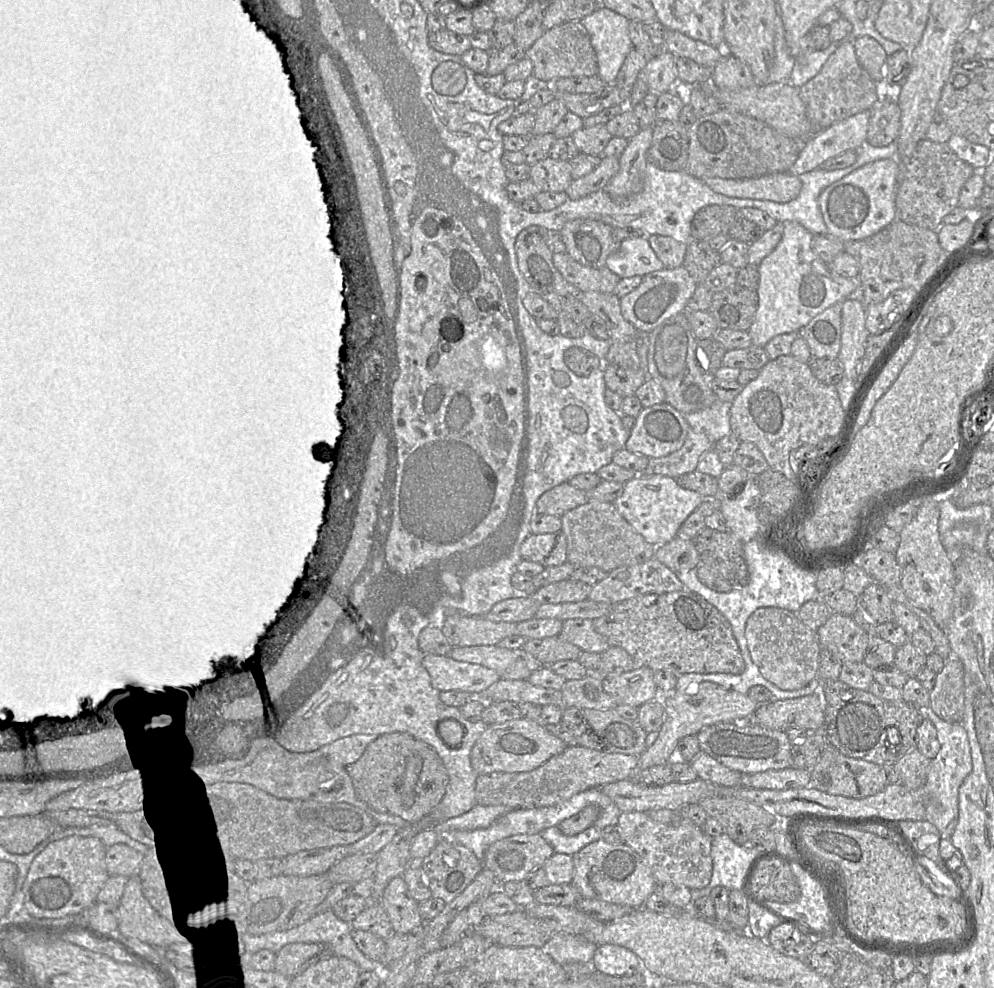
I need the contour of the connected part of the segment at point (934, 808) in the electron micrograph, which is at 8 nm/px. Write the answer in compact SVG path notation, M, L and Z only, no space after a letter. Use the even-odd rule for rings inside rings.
M930 707L923 710L923 715L934 724L941 746L937 756L930 762L926 782L921 787L922 796L926 799L925 820L932 823L944 837L950 838L958 822L959 787L972 771L970 744L962 722L947 722Z

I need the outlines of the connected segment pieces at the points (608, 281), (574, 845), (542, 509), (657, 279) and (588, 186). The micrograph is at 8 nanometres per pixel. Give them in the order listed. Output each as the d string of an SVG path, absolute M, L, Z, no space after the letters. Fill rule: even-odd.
M566 252L553 253L553 262L564 279L580 292L614 293L620 281L620 277L606 266L602 268L584 266Z
M592 825L579 834L566 836L561 833L558 826L553 826L542 831L540 835L553 847L555 853L573 856L583 847L599 840L602 830Z
M565 482L551 488L539 497L536 502L536 513L561 517L587 501L589 501L589 497L585 491Z
M683 266L651 272L643 276L637 288L620 298L621 314L640 333L649 333L668 318L686 311L697 285Z
M601 156L599 165L585 176L575 179L566 190L571 200L602 190L619 170L619 157Z

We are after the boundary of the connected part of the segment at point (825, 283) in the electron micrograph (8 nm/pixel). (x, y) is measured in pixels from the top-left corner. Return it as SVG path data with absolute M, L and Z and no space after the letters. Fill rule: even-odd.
M785 222L783 236L776 248L757 266L759 272L758 309L749 329L752 345L764 348L775 336L798 333L814 317L828 307L842 303L859 287L859 279L846 278L832 272L812 249L814 234L797 222Z

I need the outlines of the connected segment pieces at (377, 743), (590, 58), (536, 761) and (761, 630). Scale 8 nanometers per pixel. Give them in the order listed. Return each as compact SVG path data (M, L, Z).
M402 732L379 735L367 746L361 758L349 766L349 775L359 799L377 812L399 816L408 823L416 823L431 813L442 801L449 783L448 772L436 751L427 743Z
M569 21L545 30L542 36L525 51L525 57L533 63L533 75L549 84L560 78L591 77L598 74L590 36L581 21Z
M519 718L486 726L474 744L471 765L477 775L493 772L519 773L539 768L551 757L562 753L567 744L529 718Z
M762 607L747 619L745 638L753 663L762 676L782 690L798 690L818 676L821 645L796 613L776 607Z

